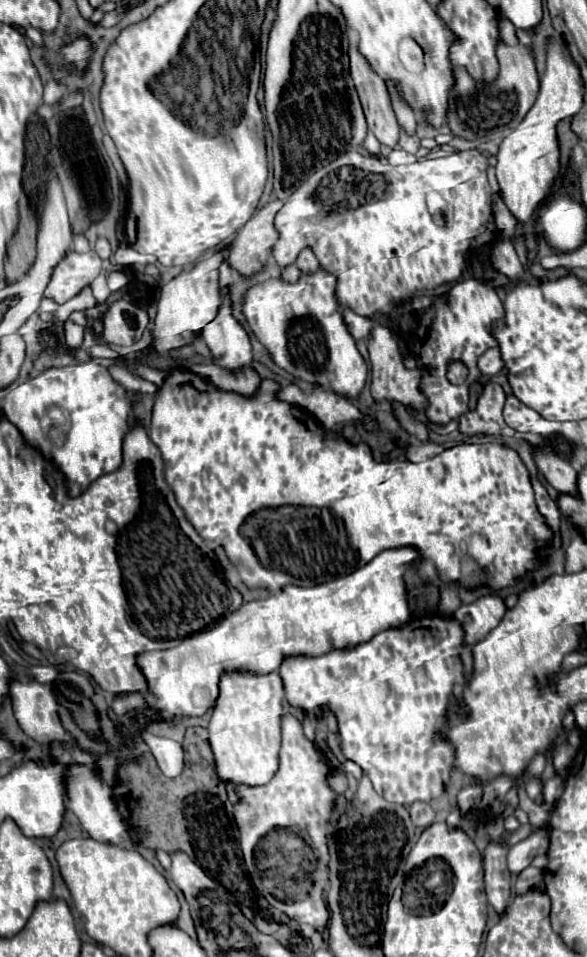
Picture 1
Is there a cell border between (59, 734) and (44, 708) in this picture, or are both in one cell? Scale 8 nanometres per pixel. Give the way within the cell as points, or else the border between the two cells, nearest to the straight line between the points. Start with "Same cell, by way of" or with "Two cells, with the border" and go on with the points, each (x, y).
Same cell, by way of (47, 722)

